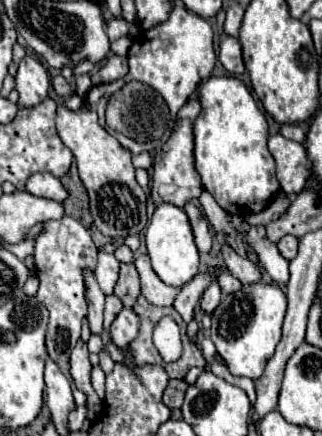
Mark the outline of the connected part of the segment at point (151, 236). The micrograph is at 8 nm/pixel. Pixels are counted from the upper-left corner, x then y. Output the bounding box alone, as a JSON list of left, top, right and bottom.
[145,204,199,288]

